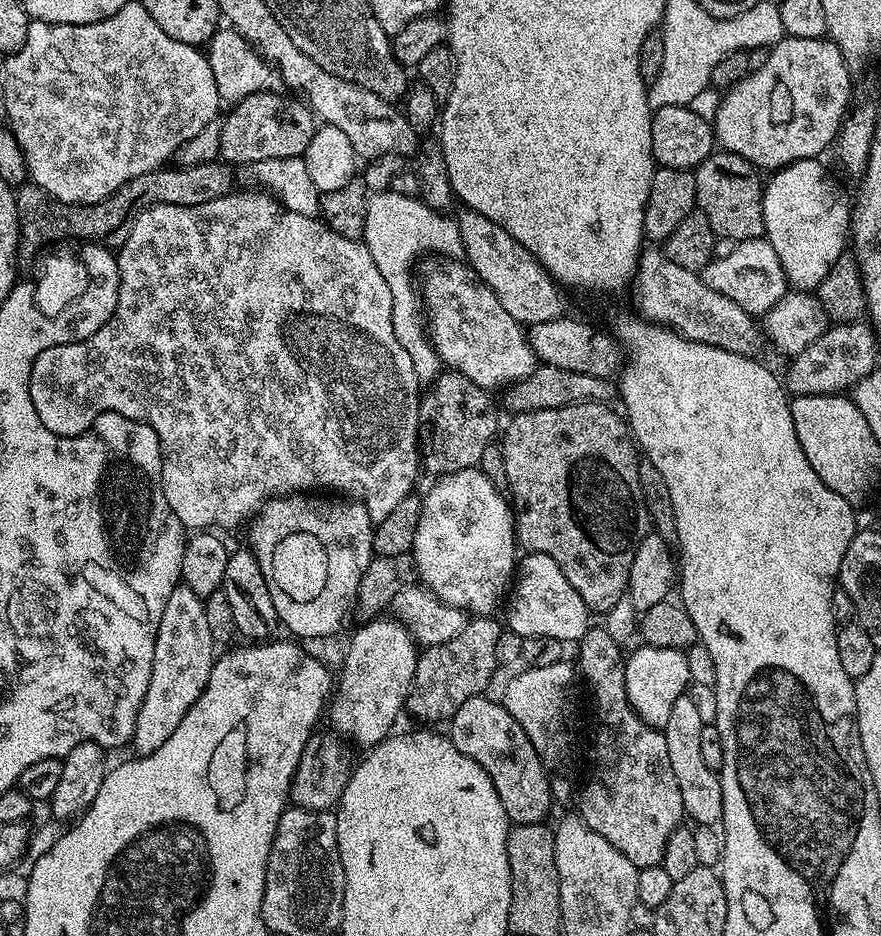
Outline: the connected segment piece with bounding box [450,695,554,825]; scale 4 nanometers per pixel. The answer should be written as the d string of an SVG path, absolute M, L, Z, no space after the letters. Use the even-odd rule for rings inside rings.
M487 695L471 696L458 706L450 721L451 742L490 774L490 782L494 782L494 790L498 790L498 798L513 825L547 821L548 811L554 806L549 769L540 761L526 731L507 713L501 701L488 699Z

